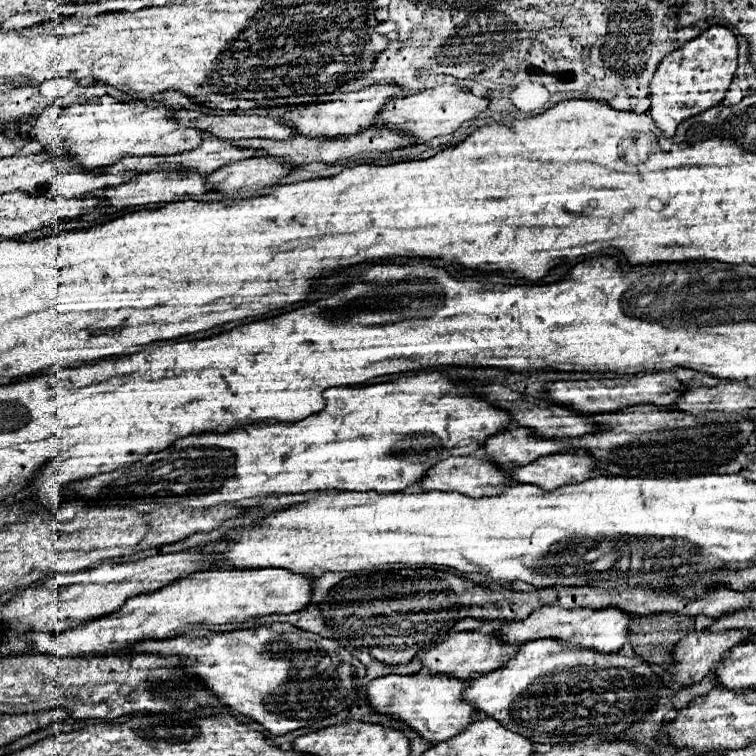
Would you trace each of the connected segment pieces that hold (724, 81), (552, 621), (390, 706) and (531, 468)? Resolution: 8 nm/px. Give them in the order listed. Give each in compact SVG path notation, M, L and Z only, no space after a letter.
M723 25L709 27L699 37L691 39L683 47L669 53L659 63L649 83L651 91L649 115L653 117L657 129L661 129L665 137L673 137L681 121L697 113L703 113L709 107L719 105L729 89L735 69L737 69L737 39L731 33L731 29Z
M547 605L547 607L535 609L525 621L503 623L501 629L497 631L497 635L509 643L523 643L529 639L553 637L553 639L563 639L567 643L589 647L589 649L595 649L601 653L615 653L615 651L621 651L629 643L629 623L631 623L631 615L627 615L625 611L621 611L617 607L563 609L559 605Z
M415 673L415 675L385 675L373 679L367 685L367 695L371 707L381 713L387 713L395 719L403 719L409 727L413 727L421 737L431 743L447 741L467 725L477 719L477 709L473 703L463 699L463 691L469 689L471 679L459 679L453 675L429 675L429 673Z
M557 453L545 455L537 459L537 463L519 467L509 475L513 475L515 483L539 485L545 491L553 491L569 483L581 483L589 479L593 471L595 459L589 453Z

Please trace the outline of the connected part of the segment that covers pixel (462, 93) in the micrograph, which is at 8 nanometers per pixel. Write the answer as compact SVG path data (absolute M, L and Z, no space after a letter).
M441 85L415 95L395 99L393 103L389 103L389 107L385 107L385 111L381 111L375 125L389 125L391 129L411 133L421 143L427 143L433 137L441 137L441 135L449 135L451 131L457 131L465 121L475 119L487 107L489 107L487 97L477 97L469 89L463 89L459 85Z

